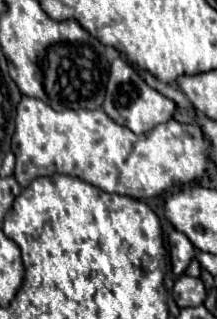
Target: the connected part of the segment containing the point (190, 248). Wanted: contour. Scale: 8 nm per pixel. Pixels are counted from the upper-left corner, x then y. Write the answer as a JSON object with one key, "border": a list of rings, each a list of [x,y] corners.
{"border":[[[177,230],[171,232],[169,236],[169,254],[171,254],[171,266],[173,266],[173,274],[183,274],[189,266],[189,262],[195,258],[195,246],[189,242],[189,238]]]}

